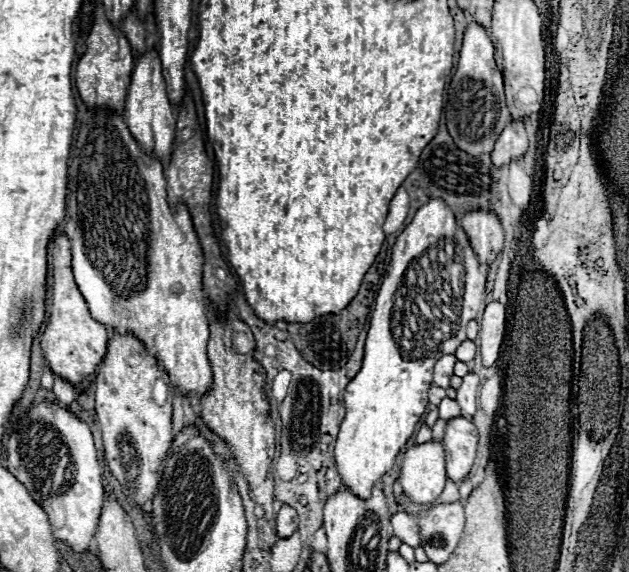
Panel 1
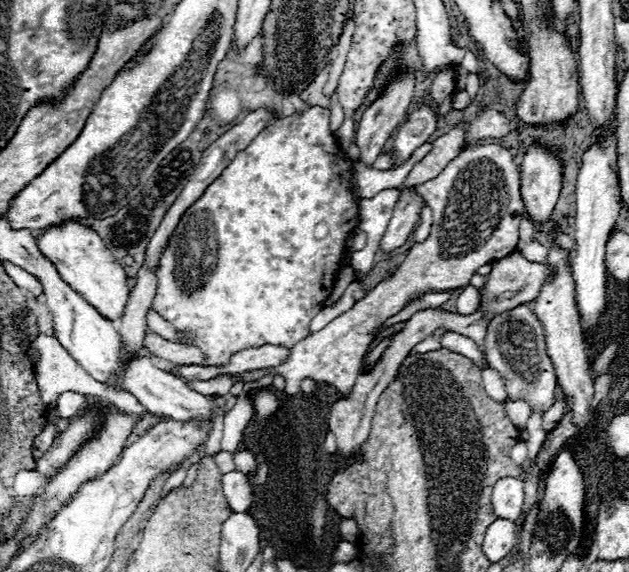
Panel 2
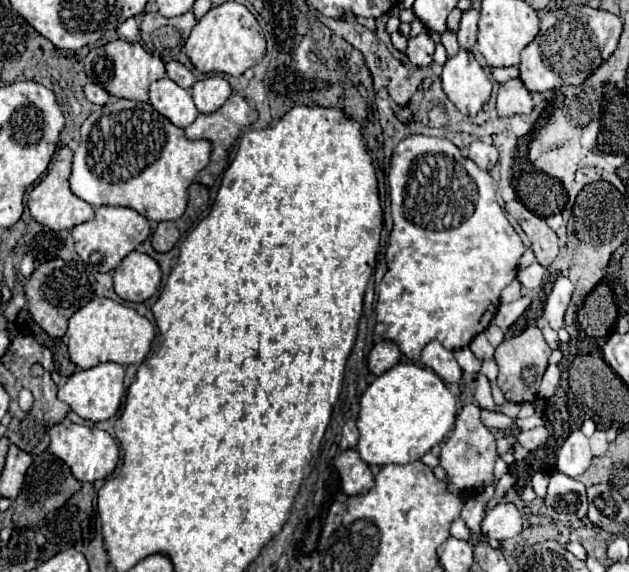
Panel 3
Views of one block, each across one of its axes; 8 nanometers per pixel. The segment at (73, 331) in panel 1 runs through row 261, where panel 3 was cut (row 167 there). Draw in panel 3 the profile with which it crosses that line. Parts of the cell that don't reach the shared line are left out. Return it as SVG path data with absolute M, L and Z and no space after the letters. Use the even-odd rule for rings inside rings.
M60 148L52 162L50 162L50 168L48 172L42 176L42 180L30 190L28 194L28 208L30 208L30 214L32 218L42 224L42 226L48 226L50 230L54 232L60 232L60 230L70 230L82 222L88 222L94 218L94 208L86 202L82 202L80 198L76 198L68 186L68 176L70 176L70 168L72 168L72 152L68 148Z

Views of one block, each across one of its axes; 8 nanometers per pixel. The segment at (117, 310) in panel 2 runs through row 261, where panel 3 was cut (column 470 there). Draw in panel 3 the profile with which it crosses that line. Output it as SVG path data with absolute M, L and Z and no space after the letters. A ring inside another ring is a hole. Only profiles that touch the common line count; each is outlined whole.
M460 48L456 56L446 60L440 80L444 94L466 116L478 114L492 92L492 84L482 66L476 62L472 50L464 48Z

